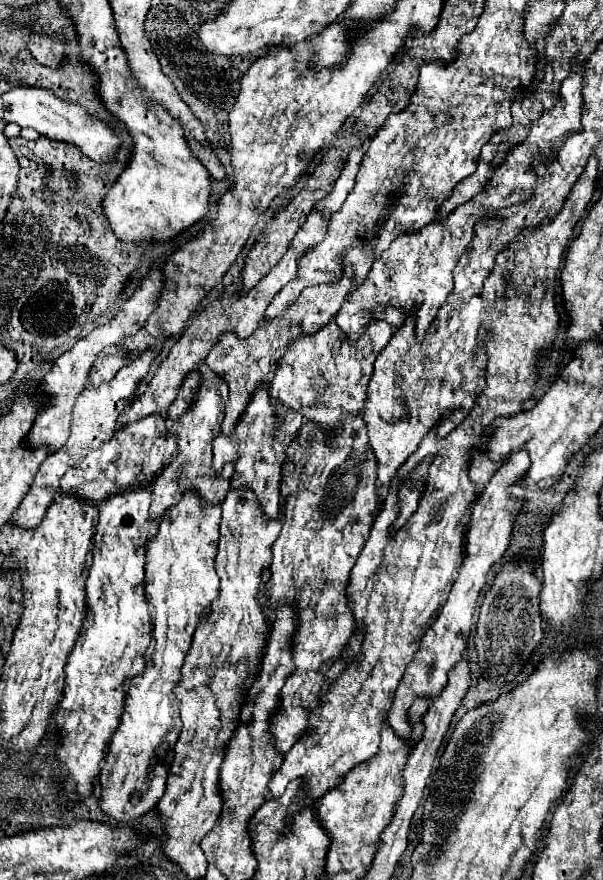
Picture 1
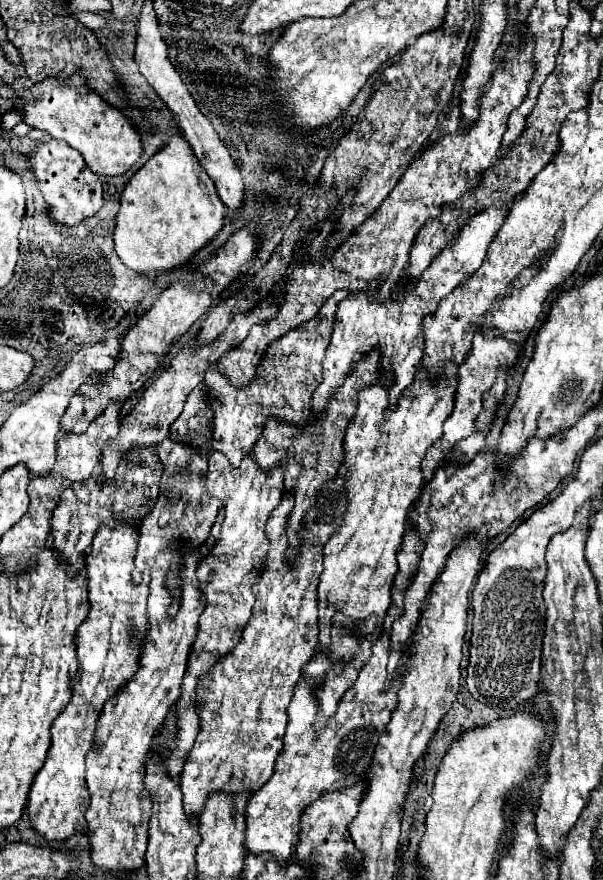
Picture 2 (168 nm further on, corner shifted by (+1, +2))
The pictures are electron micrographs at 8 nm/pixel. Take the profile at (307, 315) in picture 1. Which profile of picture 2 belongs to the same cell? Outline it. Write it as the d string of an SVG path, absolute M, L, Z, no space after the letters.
M347 291L335 293L335 297L325 303L321 315L315 321L301 325L299 329L287 333L287 337L275 341L275 345L271 345L271 349L267 351L263 365L259 367L259 377L251 381L251 385L243 389L227 385L227 379L219 375L215 363L205 373L207 397L213 409L213 449L221 451L233 467L239 467L241 459L251 453L269 417L277 417L301 429L307 425L311 417L311 395L321 381L321 363L333 333L335 309L337 303L343 301L347 295Z

